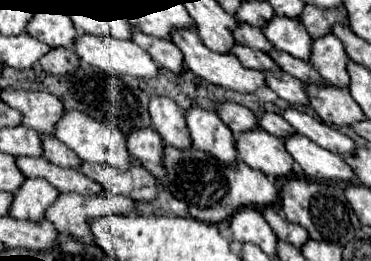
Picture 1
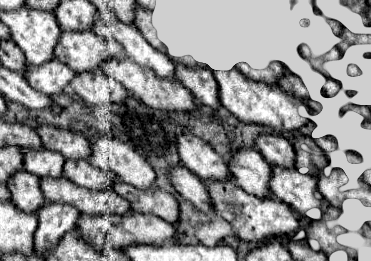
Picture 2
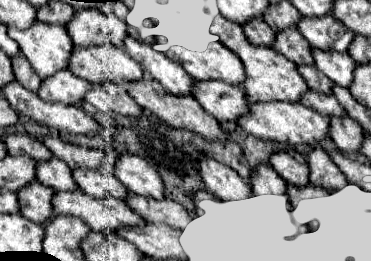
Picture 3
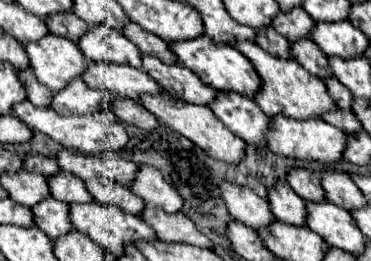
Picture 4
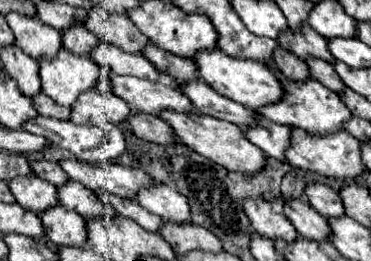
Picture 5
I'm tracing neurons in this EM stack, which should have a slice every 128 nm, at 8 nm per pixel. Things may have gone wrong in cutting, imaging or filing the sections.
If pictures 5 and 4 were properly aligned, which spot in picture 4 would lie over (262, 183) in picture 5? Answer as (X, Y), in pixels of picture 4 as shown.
(260, 189)

